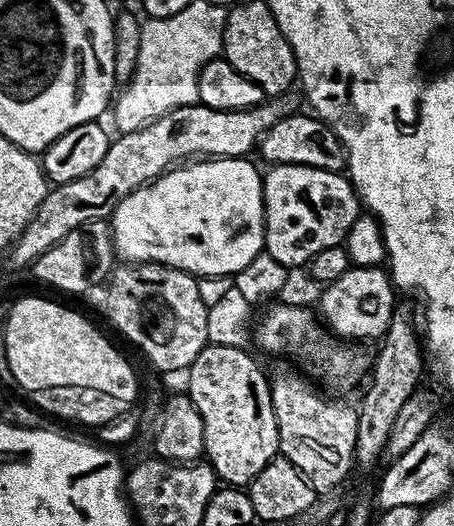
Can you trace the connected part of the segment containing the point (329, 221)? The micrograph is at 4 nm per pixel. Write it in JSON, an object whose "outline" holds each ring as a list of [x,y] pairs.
{"outline":[[[273,164],[263,173],[264,177],[264,247],[270,258],[285,268],[307,265],[318,250],[330,250],[330,246],[343,244],[350,226],[362,215],[362,205],[347,175],[318,170],[297,164]]]}

